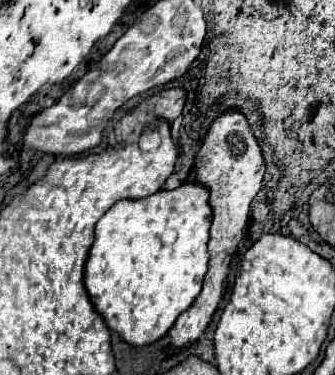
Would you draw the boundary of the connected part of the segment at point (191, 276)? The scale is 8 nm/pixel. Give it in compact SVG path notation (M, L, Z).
M182 183L178 189L172 191L158 191L146 199L136 199L136 201L118 201L94 227L94 243L88 251L88 259L84 265L84 287L88 291L88 297L94 305L94 309L104 317L106 325L110 331L118 333L126 343L134 345L134 347L144 347L150 345L154 341L158 341L160 337L164 337L168 333L168 329L174 325L174 321L178 319L180 313L184 313L194 299L198 297L200 289L202 289L202 279L208 271L208 253L206 253L206 243L208 243L208 229L210 229L210 221L212 221L212 209L208 205L208 189L198 185L198 183Z

